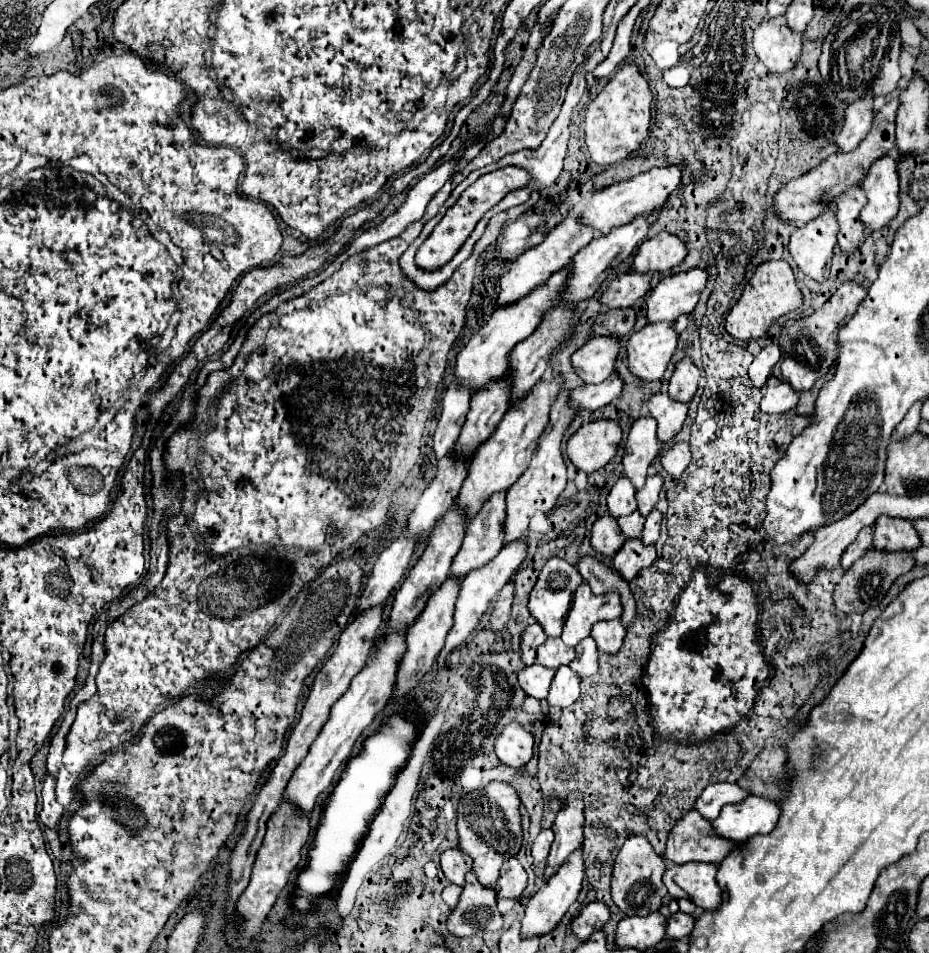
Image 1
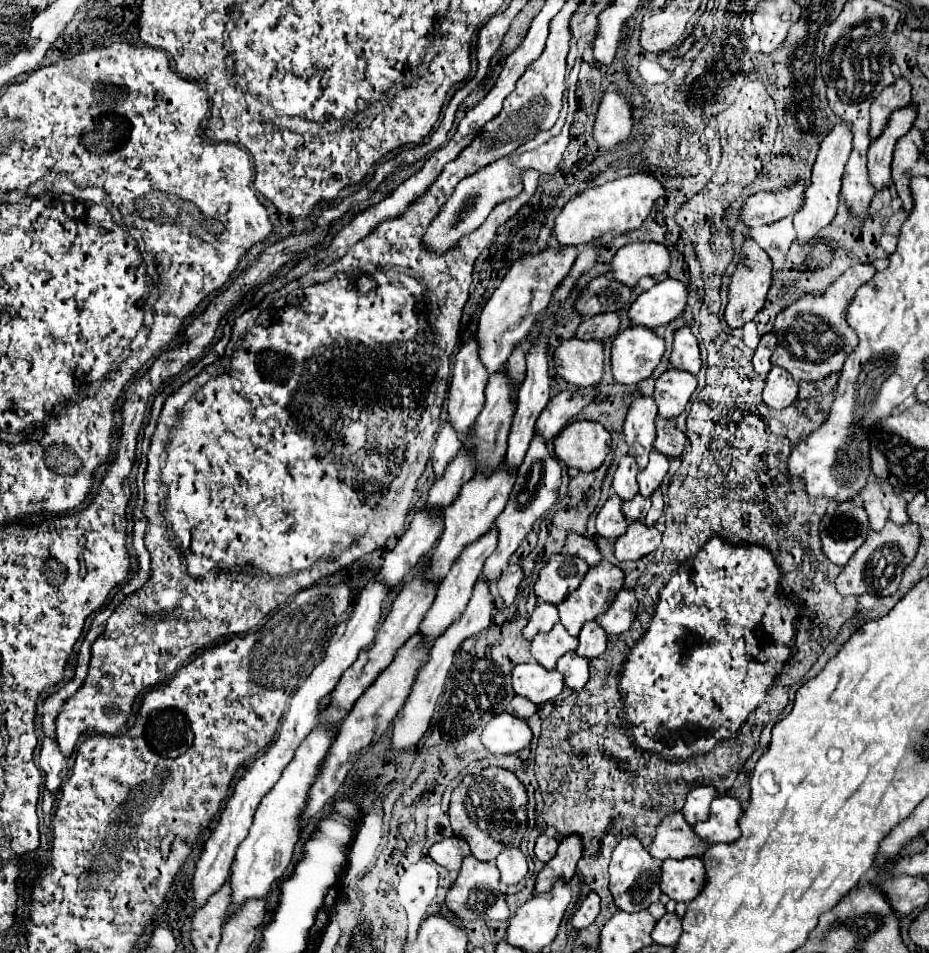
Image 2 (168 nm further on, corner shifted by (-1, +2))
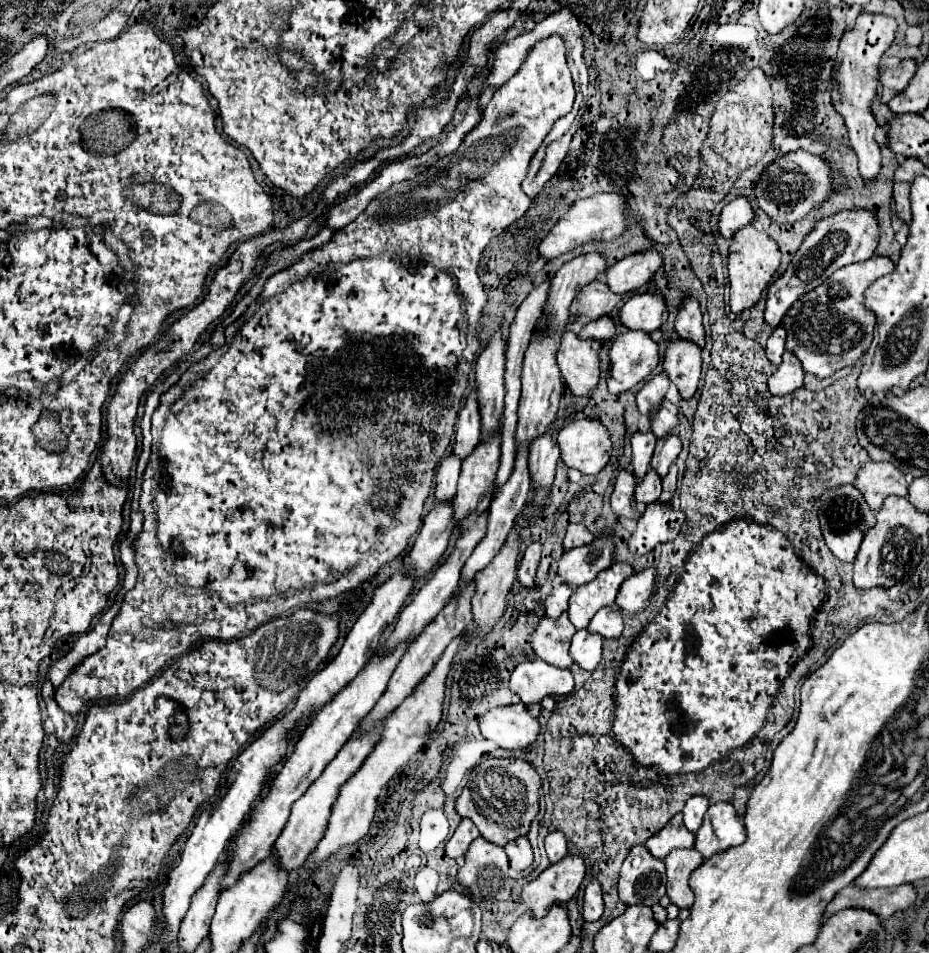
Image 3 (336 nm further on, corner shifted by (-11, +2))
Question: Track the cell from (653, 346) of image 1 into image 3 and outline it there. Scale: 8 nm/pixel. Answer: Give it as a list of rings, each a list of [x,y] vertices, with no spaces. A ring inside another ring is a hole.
[[[632,330],[614,338],[610,346],[608,390],[626,392],[642,382],[660,362],[658,344],[644,330]]]

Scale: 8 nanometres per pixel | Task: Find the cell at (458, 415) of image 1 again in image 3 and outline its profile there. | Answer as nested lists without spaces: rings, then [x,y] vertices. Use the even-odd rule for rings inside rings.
[[[450,452],[442,462],[440,466],[436,468],[436,480],[434,480],[434,494],[438,500],[446,502],[446,500],[452,500],[456,496],[456,482],[458,482],[458,474],[460,474],[460,466],[462,466],[462,460]]]

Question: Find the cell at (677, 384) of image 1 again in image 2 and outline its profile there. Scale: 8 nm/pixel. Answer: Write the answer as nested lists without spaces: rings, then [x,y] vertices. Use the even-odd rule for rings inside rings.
[[[682,326],[674,332],[674,342],[672,342],[672,354],[670,354],[670,368],[678,370],[688,370],[692,374],[698,374],[702,366],[700,360],[700,348],[698,340],[692,334],[690,326]]]

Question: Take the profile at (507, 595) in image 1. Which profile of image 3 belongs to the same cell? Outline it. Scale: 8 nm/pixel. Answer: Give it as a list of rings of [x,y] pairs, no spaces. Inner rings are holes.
[[[534,542],[524,550],[520,566],[518,566],[518,582],[522,588],[534,588],[538,562],[540,562],[540,544]]]

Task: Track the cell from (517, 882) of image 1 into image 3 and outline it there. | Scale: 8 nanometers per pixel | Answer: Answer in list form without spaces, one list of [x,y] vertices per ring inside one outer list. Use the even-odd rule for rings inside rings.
[[[518,838],[516,842],[510,842],[508,846],[504,846],[508,860],[510,860],[510,868],[512,872],[526,872],[532,862],[534,862],[534,854],[532,854],[532,846],[528,842],[528,838]]]

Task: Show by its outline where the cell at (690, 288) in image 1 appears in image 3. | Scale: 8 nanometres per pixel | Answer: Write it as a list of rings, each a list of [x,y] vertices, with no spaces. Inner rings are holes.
[[[658,292],[634,294],[620,310],[620,322],[630,330],[654,332],[668,320],[666,300]]]

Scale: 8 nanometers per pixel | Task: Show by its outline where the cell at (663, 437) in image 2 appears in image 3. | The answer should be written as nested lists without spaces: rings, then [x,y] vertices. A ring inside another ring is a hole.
[[[666,400],[664,406],[660,406],[658,416],[652,418],[650,430],[656,434],[656,438],[664,438],[672,430],[676,430],[678,424],[680,424],[680,406],[676,406],[676,404]]]

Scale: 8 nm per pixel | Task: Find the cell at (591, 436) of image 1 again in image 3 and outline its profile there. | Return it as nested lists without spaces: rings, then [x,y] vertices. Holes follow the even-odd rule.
[[[592,418],[572,420],[558,432],[558,444],[560,444],[560,458],[568,468],[576,468],[582,474],[598,474],[612,456],[612,440],[608,428]]]

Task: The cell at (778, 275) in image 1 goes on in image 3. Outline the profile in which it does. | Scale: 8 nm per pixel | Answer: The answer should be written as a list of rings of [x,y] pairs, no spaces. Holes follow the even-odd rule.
[[[746,226],[738,230],[730,242],[730,256],[728,256],[728,278],[730,278],[730,308],[734,314],[750,310],[758,304],[762,294],[768,290],[776,270],[780,266],[780,250],[776,242],[758,232],[756,226]]]

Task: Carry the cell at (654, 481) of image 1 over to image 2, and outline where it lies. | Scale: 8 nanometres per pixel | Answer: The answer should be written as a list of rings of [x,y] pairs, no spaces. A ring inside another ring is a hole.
[[[658,450],[650,452],[650,462],[644,470],[638,474],[638,484],[640,484],[640,494],[642,496],[652,496],[652,492],[660,486],[668,472],[668,458],[664,454],[658,454]]]

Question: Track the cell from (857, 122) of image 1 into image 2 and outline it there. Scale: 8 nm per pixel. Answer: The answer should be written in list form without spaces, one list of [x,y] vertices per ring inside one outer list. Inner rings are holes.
[[[836,124],[832,128],[832,132],[822,140],[816,162],[812,166],[812,182],[806,188],[804,194],[804,204],[802,210],[798,210],[798,214],[794,214],[794,228],[796,228],[796,236],[802,244],[806,244],[810,238],[814,236],[822,236],[822,228],[826,228],[832,218],[836,216],[836,206],[838,206],[838,194],[840,194],[840,180],[844,174],[844,166],[848,162],[848,154],[852,150],[852,132],[850,132],[850,124]]]

